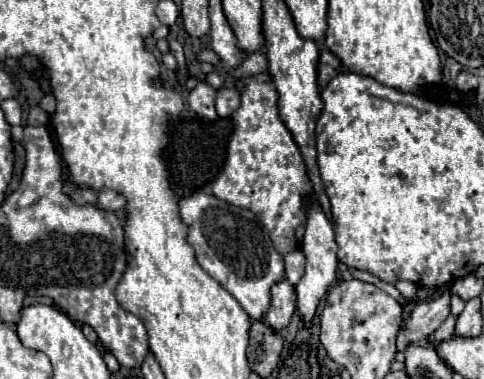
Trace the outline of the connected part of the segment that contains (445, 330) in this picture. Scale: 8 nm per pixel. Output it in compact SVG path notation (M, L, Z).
M450 314L446 320L444 320L444 324L428 338L428 344L432 346L434 342L440 342L440 340L450 340L452 336L454 336L454 326L456 326L456 316L454 314Z

